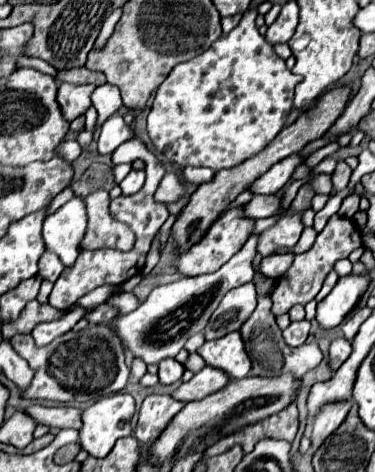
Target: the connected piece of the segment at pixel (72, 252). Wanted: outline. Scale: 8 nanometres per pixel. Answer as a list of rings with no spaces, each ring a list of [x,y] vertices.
[[[73,197],[57,213],[49,215],[43,225],[43,239],[49,251],[57,253],[65,267],[71,267],[79,255],[79,243],[87,227],[85,203]]]

